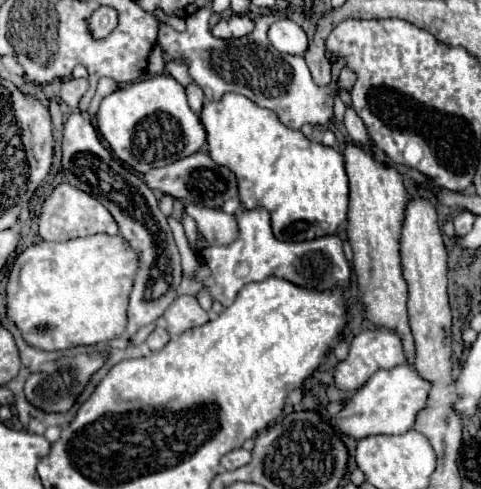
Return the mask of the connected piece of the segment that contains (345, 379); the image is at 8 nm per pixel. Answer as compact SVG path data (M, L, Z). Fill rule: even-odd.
M385 328L367 330L367 332L361 332L361 334L357 334L353 338L353 342L349 346L347 358L341 360L341 362L337 362L337 366L333 370L333 384L339 390L353 392L353 390L361 388L365 384L365 380L371 374L375 374L377 370L381 370L381 368L395 368L399 364L405 364L405 354L403 354L399 336L395 332L391 332L391 330L385 330Z

